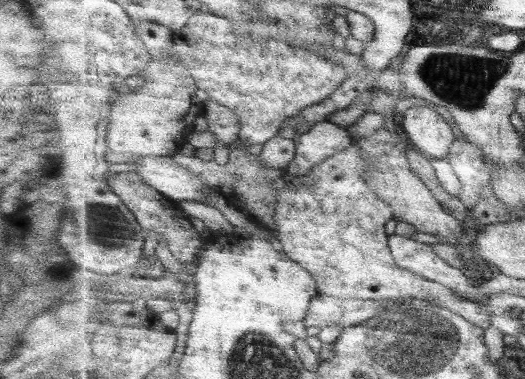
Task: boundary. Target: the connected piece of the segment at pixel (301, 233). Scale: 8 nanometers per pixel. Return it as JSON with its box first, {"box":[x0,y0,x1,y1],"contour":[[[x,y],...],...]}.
{"box":[275,142,490,328],"contour":[[[353,142],[346,150],[336,152],[310,168],[305,176],[312,179],[312,184],[284,187],[275,206],[275,235],[283,245],[283,252],[313,274],[321,295],[390,302],[402,299],[426,302],[430,299],[480,328],[490,327],[488,306],[460,300],[443,284],[400,268],[391,253],[386,232],[386,224],[394,219],[394,209],[368,186],[364,180],[366,173],[366,154]]]}

